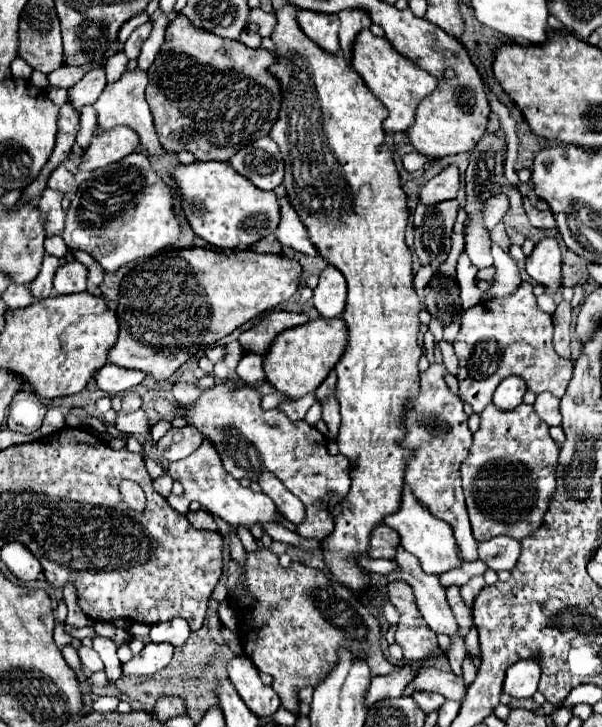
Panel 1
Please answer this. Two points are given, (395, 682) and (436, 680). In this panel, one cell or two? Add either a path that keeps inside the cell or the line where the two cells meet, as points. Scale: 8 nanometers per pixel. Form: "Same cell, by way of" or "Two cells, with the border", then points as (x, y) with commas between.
Two cells, with the border (403, 695), (405, 687), (408, 686), (410, 682), (412, 682), (413, 677), (416, 676), (416, 670), (419, 667)

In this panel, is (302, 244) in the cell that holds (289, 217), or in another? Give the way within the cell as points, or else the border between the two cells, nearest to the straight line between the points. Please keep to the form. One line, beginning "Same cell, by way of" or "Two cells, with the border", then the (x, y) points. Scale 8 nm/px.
Same cell, by way of (301, 243)

